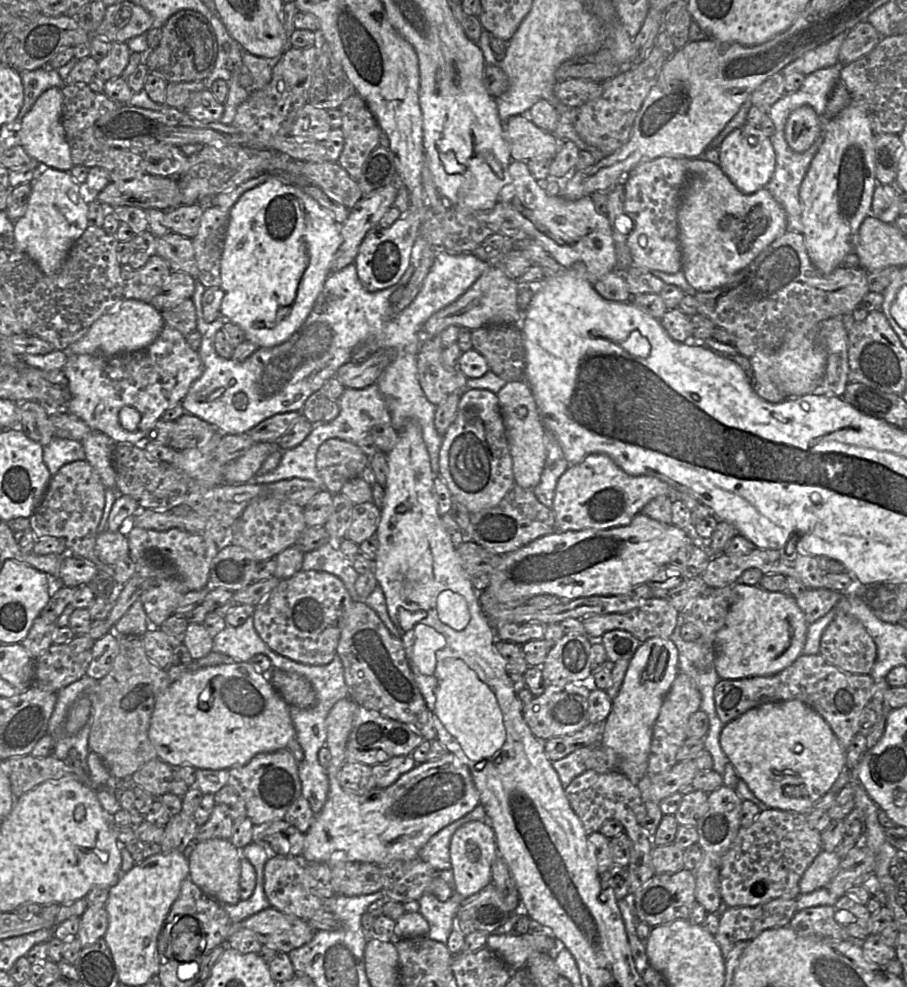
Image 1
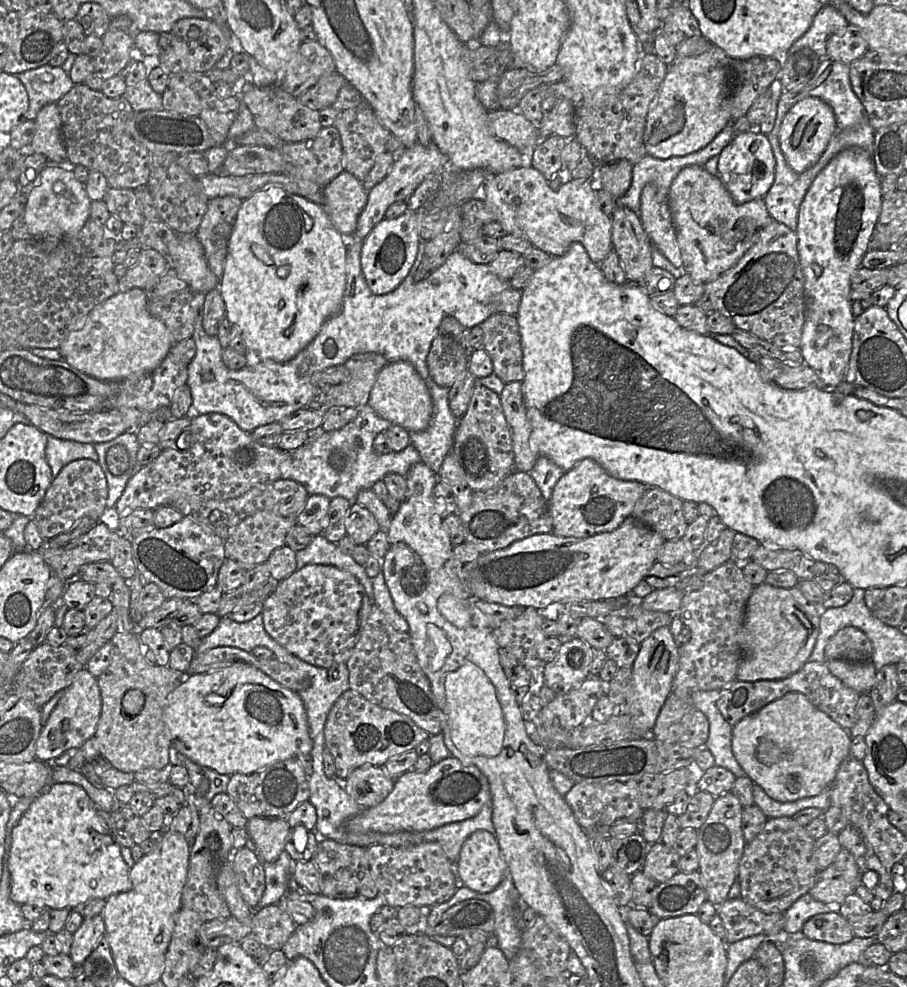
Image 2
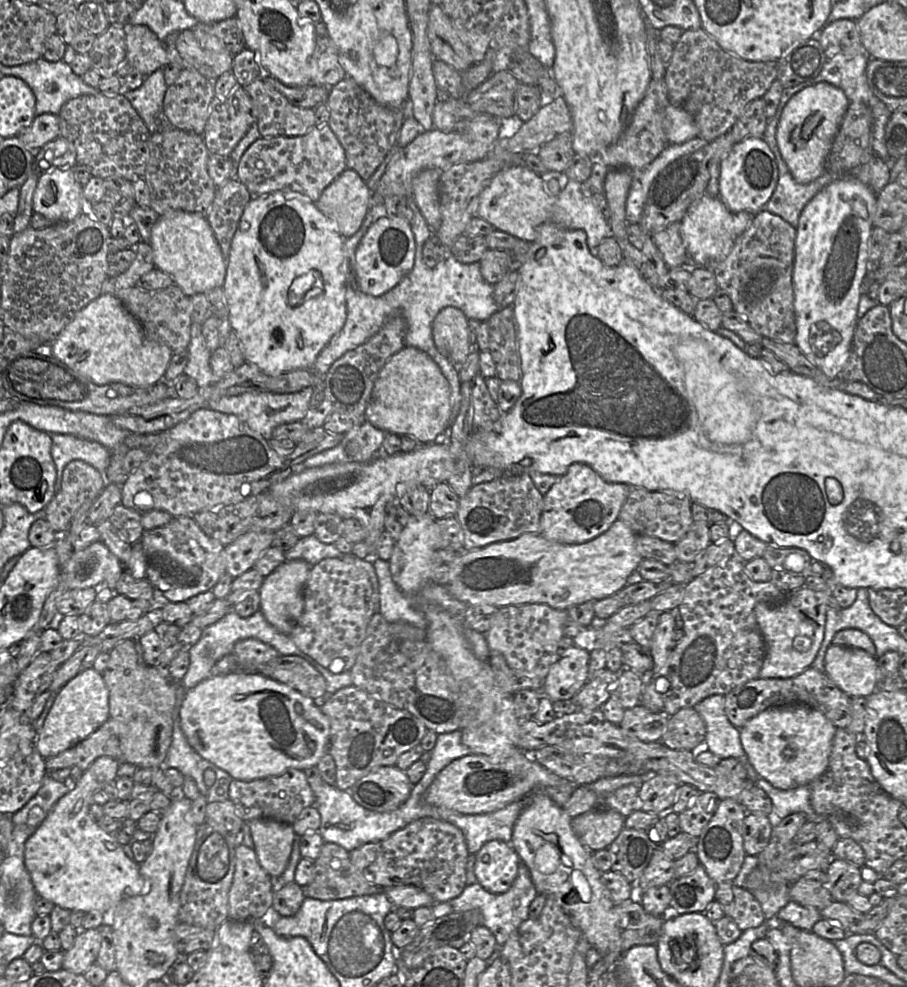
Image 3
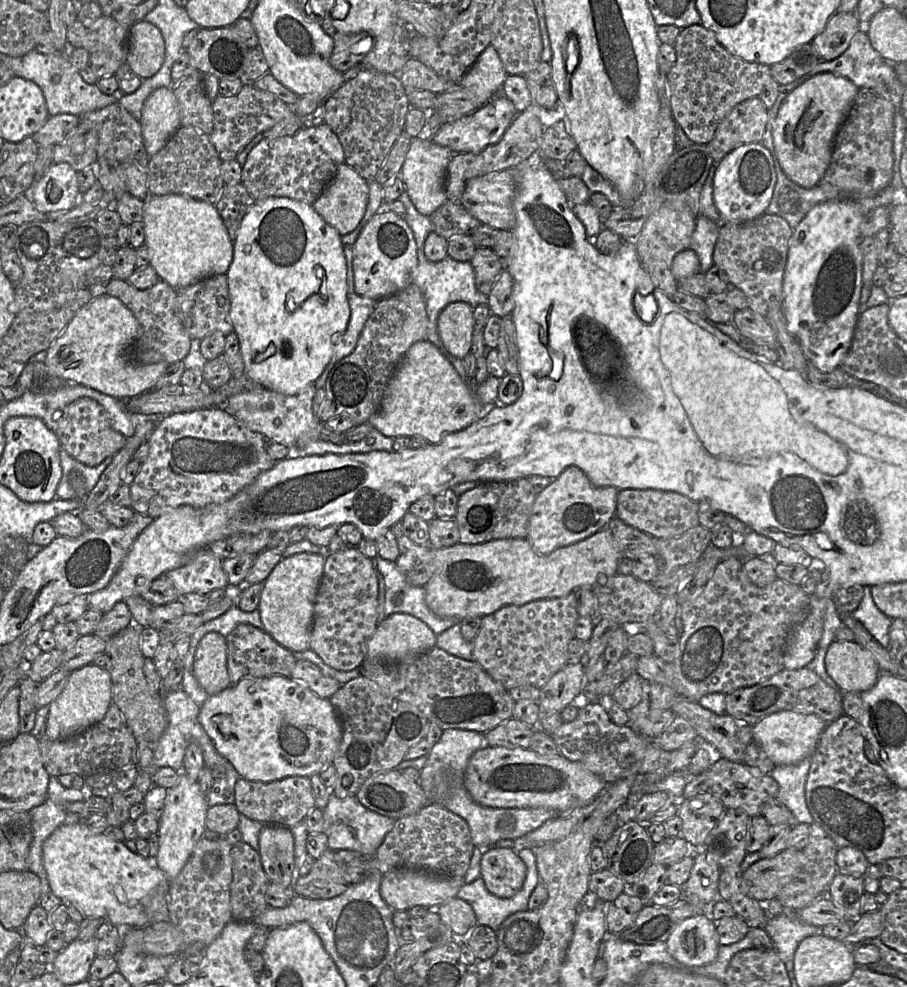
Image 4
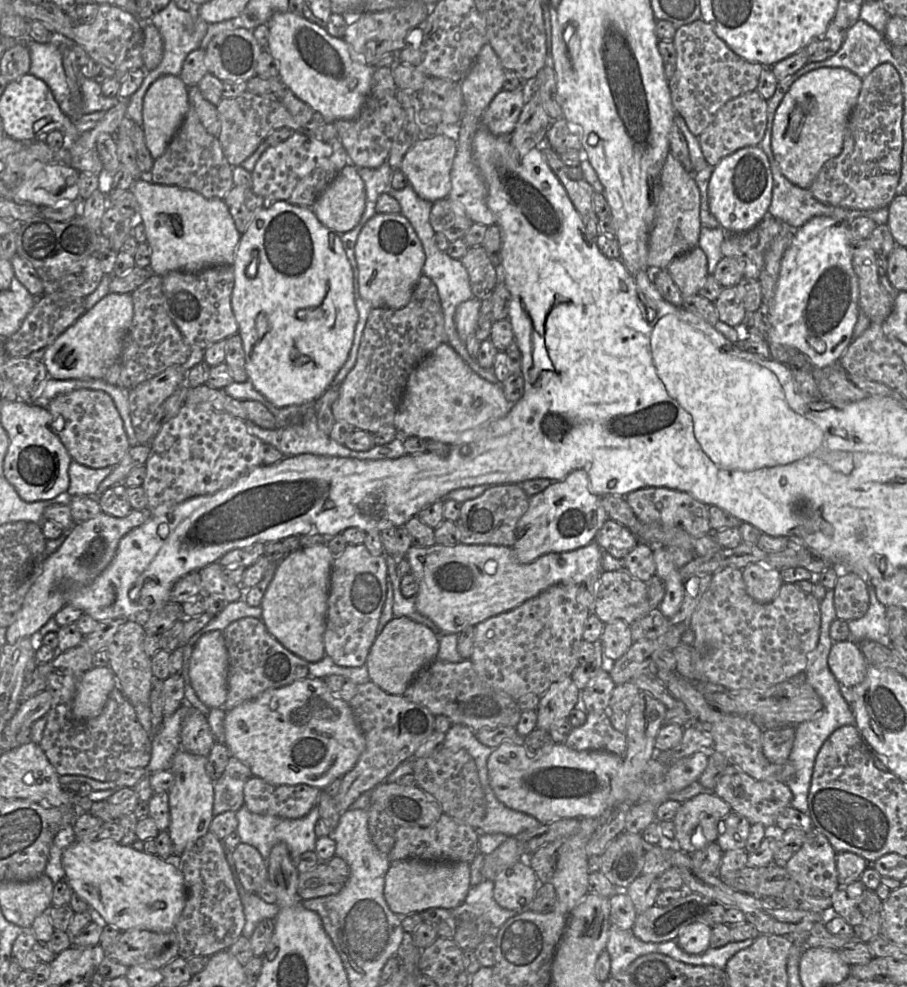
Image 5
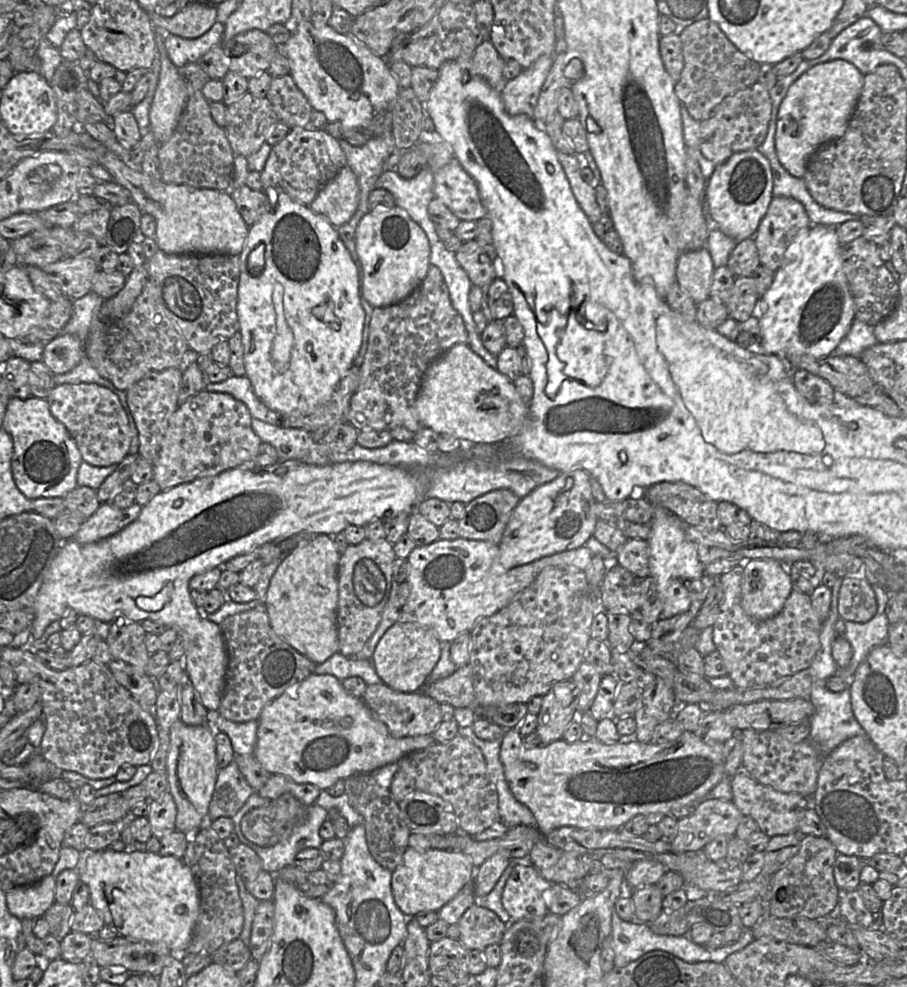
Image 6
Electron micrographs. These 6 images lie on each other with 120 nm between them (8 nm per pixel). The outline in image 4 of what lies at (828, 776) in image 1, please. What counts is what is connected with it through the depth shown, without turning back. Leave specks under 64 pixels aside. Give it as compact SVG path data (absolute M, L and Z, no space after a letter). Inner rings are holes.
M780 711L766 716L752 726L755 742L775 766L793 765L812 756L827 723L815 714Z

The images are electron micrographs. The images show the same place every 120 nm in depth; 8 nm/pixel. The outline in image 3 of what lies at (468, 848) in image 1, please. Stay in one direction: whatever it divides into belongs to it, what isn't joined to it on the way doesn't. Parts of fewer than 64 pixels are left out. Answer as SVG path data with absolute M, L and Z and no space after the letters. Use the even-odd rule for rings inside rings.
M488 841L475 853L476 883L492 894L504 893L513 884L520 862L510 844Z

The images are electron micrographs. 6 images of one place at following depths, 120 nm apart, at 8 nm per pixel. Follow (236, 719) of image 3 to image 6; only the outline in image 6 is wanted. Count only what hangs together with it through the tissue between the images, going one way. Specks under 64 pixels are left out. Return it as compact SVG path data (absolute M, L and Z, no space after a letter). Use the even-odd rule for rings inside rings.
M311 674L290 687L263 708L257 721L257 742L253 756L262 767L272 775L280 774L296 783L313 784L321 790L327 790L338 780L355 774L371 774L435 743L433 734L394 738L361 698L349 694L340 680L328 674Z

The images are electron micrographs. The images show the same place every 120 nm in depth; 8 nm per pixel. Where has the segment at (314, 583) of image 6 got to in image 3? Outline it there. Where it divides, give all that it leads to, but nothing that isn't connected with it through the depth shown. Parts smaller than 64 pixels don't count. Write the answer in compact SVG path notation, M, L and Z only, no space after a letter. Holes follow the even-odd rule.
M304 560L285 561L265 577L260 590L260 611L280 633L289 635L304 609L304 587L311 565Z

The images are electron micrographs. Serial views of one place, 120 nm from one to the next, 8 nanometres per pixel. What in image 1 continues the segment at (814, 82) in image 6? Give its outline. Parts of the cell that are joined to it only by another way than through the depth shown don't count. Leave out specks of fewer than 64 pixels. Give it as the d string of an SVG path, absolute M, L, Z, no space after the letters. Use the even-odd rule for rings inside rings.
M810 106L795 109L785 125L785 139L789 147L798 153L808 150L819 137L822 120Z

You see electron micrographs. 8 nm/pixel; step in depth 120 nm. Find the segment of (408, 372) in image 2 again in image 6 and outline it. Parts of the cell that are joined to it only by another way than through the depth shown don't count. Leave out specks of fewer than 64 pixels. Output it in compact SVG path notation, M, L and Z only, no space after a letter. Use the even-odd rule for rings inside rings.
M456 344L433 360L423 376L416 409L425 428L448 434L464 444L503 444L517 435L529 416L528 402L520 396L512 380L491 368L468 344Z

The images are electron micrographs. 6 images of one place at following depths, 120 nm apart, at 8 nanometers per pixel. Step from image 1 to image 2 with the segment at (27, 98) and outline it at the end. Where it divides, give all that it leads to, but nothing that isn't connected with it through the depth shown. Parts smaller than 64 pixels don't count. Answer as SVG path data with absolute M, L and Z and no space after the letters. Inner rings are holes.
M48 64L14 75L28 94L26 120L34 121L45 105L58 103L75 86L62 67L51 67Z

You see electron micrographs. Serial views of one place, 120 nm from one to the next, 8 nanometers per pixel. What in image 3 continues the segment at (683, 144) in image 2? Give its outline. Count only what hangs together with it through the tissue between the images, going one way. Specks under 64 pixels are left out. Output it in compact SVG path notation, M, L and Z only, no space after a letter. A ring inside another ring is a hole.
M671 103L666 108L664 130L668 144L682 144L699 136L693 117L682 107Z

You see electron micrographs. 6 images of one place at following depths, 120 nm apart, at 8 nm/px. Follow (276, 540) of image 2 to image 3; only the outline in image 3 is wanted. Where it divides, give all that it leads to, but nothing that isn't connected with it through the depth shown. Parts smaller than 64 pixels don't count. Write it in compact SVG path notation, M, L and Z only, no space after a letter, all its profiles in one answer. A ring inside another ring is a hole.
M247 532L224 547L225 572L233 578L253 569L256 561L272 546L274 533Z

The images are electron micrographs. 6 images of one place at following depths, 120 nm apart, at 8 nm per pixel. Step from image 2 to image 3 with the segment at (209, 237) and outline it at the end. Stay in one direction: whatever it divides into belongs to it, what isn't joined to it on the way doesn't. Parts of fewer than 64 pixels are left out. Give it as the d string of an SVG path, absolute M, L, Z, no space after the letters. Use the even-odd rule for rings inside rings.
M237 177L217 187L206 219L226 262L229 259L231 243L240 219L251 199L252 196L247 187Z

